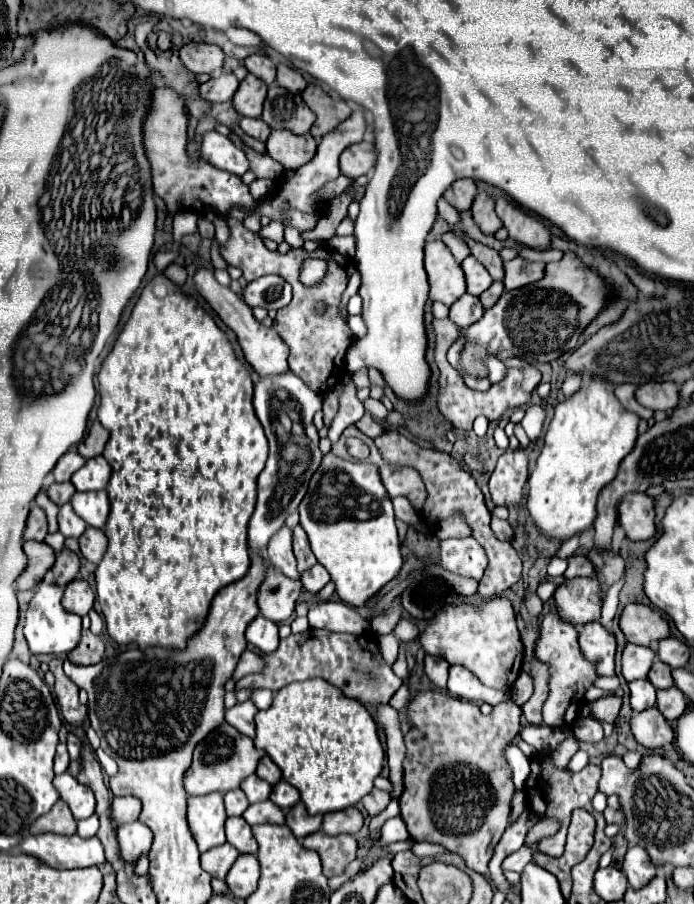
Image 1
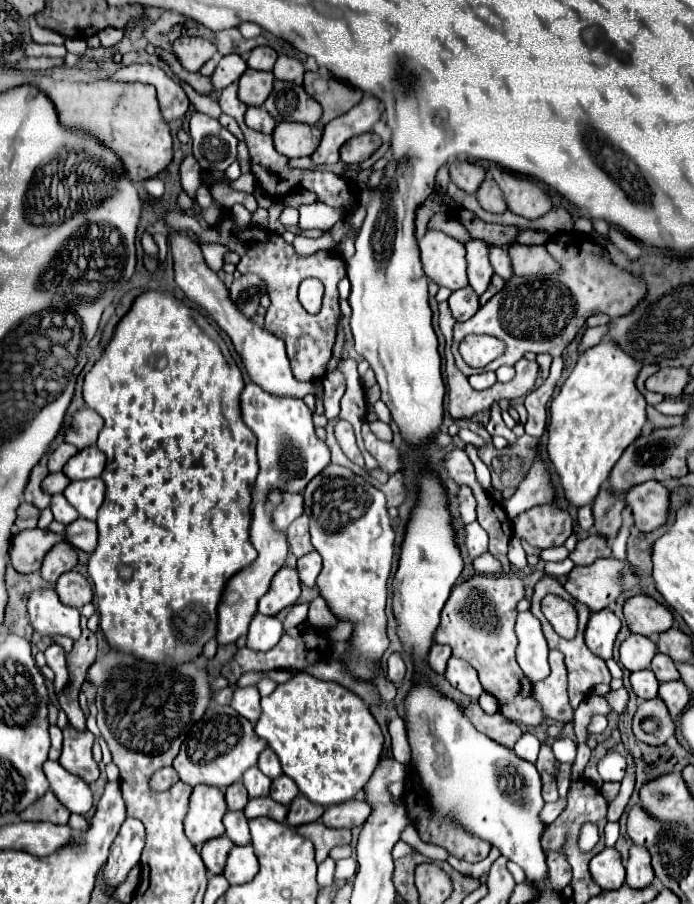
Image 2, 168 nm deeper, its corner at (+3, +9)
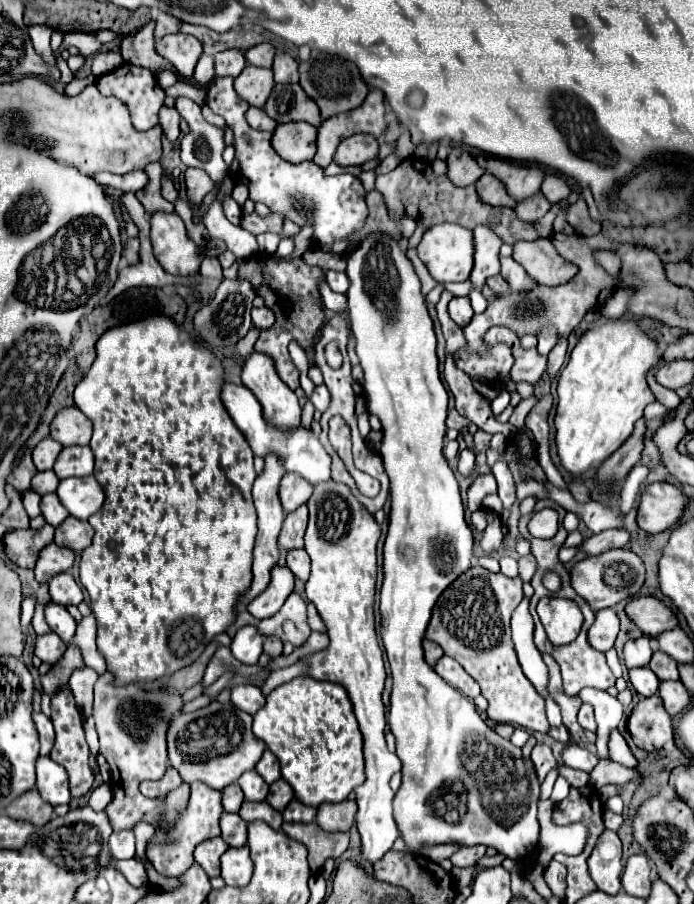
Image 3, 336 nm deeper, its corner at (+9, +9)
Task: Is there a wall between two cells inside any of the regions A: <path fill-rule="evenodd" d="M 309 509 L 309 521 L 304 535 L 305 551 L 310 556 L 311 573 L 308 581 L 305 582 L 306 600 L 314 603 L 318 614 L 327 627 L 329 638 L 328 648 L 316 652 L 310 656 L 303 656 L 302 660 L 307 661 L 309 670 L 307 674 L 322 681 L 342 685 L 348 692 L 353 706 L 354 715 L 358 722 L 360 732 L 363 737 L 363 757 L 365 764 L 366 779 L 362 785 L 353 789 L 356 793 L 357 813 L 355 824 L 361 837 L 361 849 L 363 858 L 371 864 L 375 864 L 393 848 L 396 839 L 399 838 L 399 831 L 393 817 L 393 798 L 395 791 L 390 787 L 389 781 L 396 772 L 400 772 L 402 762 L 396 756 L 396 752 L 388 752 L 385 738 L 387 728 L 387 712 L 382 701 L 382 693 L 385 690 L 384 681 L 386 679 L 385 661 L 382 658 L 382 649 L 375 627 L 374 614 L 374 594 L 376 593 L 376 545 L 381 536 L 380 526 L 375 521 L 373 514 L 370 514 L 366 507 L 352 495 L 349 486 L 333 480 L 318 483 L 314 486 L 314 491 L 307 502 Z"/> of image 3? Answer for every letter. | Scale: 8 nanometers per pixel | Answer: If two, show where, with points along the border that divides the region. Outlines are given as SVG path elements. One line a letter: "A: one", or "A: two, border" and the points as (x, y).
A: one

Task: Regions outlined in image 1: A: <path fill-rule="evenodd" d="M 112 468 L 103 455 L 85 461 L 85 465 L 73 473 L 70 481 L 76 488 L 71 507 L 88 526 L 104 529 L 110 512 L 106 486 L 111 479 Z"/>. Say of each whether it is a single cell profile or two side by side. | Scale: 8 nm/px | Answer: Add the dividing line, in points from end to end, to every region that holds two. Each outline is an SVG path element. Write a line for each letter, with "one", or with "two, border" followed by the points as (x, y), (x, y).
A: two, border (105, 489), (90, 490), (76, 491)

